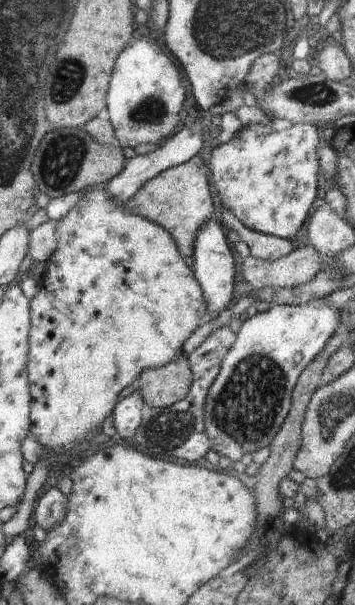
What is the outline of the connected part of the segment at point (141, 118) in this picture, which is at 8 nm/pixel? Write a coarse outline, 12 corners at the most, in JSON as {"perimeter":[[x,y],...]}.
{"perimeter":[[153,37],[116,59],[106,93],[118,145],[162,143],[185,87]]}

